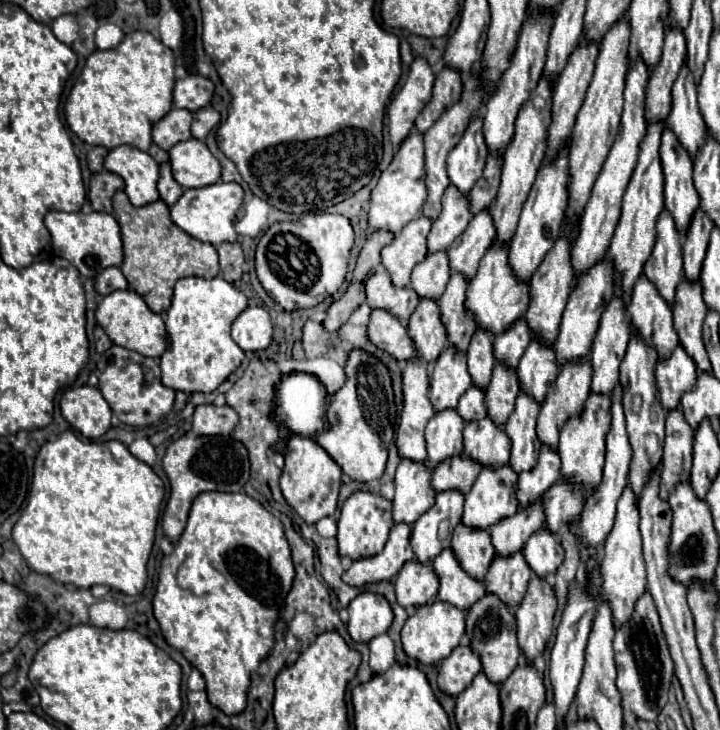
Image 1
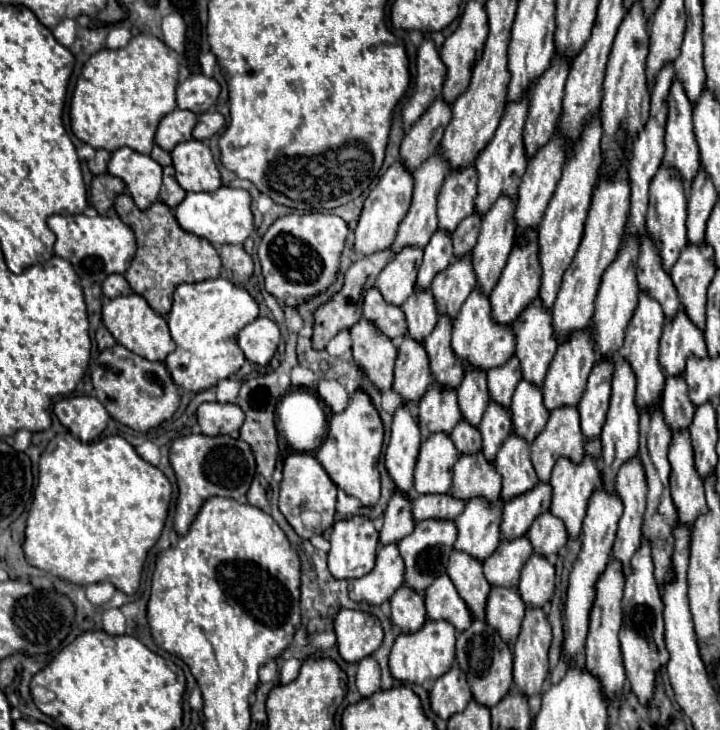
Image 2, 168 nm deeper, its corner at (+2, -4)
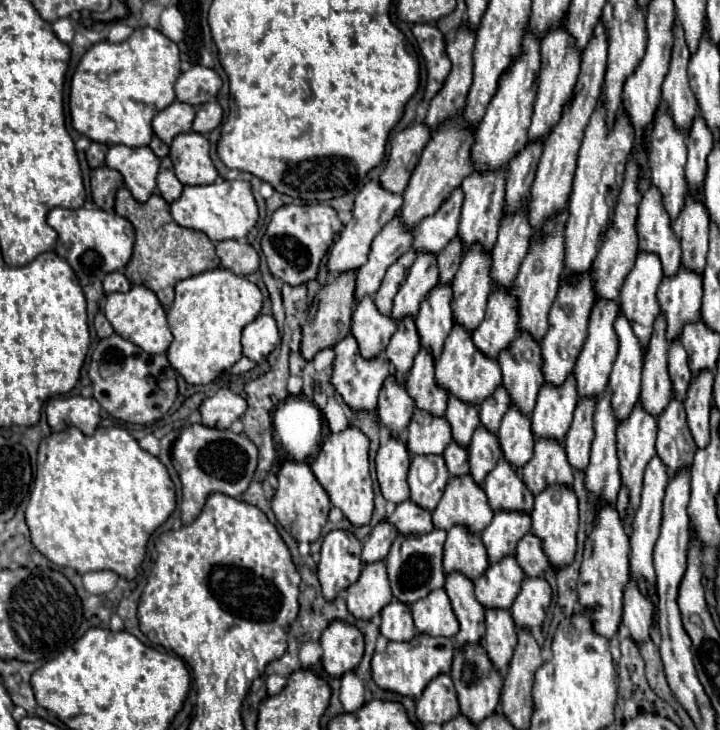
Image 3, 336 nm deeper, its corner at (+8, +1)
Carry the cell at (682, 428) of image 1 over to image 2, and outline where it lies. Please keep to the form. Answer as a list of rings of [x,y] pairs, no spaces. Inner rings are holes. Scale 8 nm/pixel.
[[[682,376],[666,378],[666,388],[662,394],[662,414],[672,432],[686,430],[694,416],[694,406],[688,400],[688,386]]]

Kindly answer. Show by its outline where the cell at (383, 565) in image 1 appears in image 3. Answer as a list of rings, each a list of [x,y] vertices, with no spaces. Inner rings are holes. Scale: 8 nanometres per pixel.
[[[378,561],[378,563],[364,565],[358,583],[348,587],[346,593],[348,593],[346,595],[348,611],[356,619],[370,621],[372,617],[376,617],[382,611],[382,607],[388,605],[392,599],[386,563]]]

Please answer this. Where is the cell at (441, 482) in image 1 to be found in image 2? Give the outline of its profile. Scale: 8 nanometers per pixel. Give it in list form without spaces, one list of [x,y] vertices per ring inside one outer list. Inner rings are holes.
[[[450,492],[418,494],[412,502],[412,516],[414,516],[414,520],[426,520],[426,518],[454,520],[464,510],[464,506],[466,506],[466,502],[460,498],[454,498]]]

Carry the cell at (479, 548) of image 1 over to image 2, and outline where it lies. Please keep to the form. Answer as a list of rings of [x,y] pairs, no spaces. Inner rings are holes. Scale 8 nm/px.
[[[452,550],[446,572],[454,582],[462,600],[468,604],[472,616],[484,618],[484,606],[486,606],[486,596],[490,592],[490,584],[482,572],[482,562],[470,558],[470,554],[466,552]]]

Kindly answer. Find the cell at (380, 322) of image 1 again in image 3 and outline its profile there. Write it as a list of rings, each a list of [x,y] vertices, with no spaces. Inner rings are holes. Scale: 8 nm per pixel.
[[[348,335],[346,339],[342,339],[336,347],[336,357],[334,357],[334,371],[330,377],[330,383],[334,385],[336,393],[342,395],[344,403],[352,409],[352,411],[374,411],[376,403],[378,403],[378,393],[384,385],[384,379],[390,375],[390,365],[388,361],[384,361],[384,357],[376,357],[376,359],[364,359],[358,351],[358,343],[352,335]]]

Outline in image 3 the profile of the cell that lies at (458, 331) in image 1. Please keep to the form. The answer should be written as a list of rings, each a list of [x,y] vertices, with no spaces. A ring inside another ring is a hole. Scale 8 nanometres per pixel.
[[[420,349],[416,361],[410,369],[406,391],[414,399],[416,407],[434,415],[442,417],[448,403],[448,393],[434,383],[434,361],[428,349]]]

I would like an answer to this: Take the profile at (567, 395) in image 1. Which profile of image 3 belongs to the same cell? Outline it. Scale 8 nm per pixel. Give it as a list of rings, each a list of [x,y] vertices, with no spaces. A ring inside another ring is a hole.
[[[536,439],[534,457],[524,465],[522,477],[532,495],[542,493],[548,485],[572,487],[572,467],[566,461],[564,447],[552,439]]]

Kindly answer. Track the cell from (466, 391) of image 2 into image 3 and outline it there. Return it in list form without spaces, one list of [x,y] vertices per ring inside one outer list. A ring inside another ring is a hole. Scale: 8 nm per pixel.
[[[450,397],[444,417],[446,417],[446,421],[450,423],[450,429],[452,429],[452,441],[460,441],[460,445],[468,447],[470,439],[474,435],[474,429],[480,425],[478,409]]]

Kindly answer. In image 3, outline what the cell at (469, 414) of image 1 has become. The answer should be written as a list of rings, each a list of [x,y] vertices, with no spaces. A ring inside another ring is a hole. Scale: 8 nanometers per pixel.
[[[454,441],[446,447],[444,451],[444,461],[446,461],[446,469],[450,473],[450,477],[462,477],[464,473],[468,473],[468,451],[462,449],[460,445],[456,445]]]

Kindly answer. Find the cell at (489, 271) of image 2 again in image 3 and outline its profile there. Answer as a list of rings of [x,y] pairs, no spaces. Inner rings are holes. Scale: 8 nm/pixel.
[[[472,245],[462,257],[460,269],[452,281],[452,315],[454,323],[464,325],[468,333],[484,319],[486,301],[492,291],[490,279],[492,259],[480,245]]]

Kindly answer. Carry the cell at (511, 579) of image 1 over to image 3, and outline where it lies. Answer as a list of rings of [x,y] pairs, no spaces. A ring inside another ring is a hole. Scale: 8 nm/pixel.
[[[488,609],[486,611],[486,635],[484,635],[484,649],[496,665],[496,671],[506,671],[508,661],[512,659],[516,647],[516,623],[508,611],[502,609]]]

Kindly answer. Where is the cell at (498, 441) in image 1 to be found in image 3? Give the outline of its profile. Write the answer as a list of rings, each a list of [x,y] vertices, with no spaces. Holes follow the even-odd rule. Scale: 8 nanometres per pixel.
[[[470,475],[452,477],[438,507],[432,511],[434,527],[444,531],[454,525],[462,525],[468,533],[478,535],[488,527],[488,521],[492,521],[492,509],[486,493]]]

